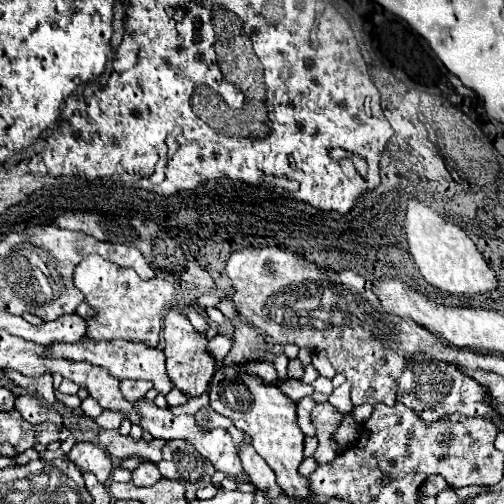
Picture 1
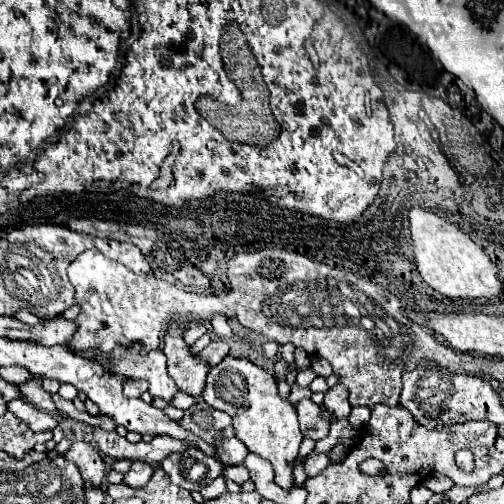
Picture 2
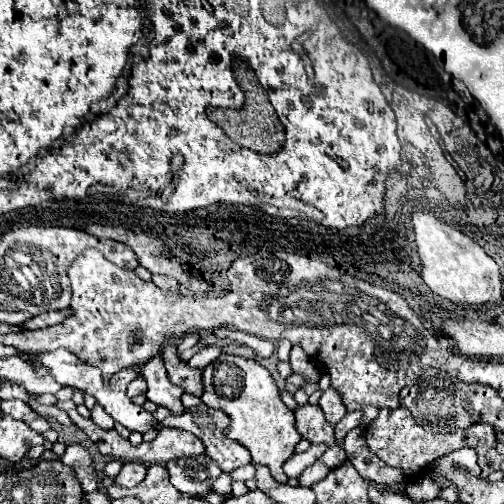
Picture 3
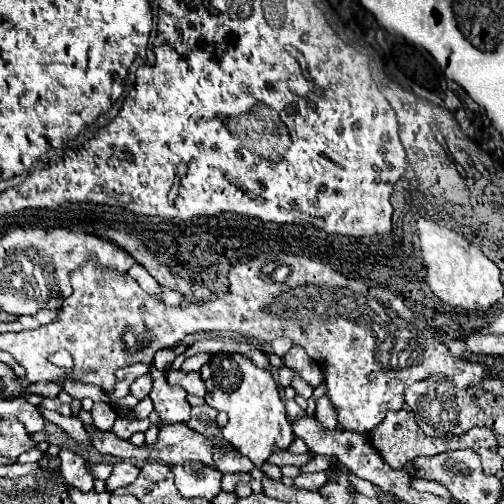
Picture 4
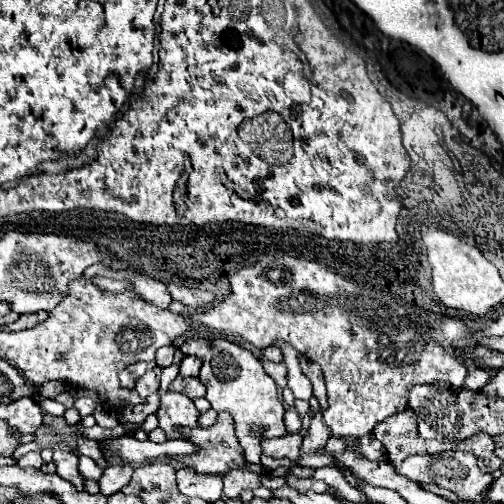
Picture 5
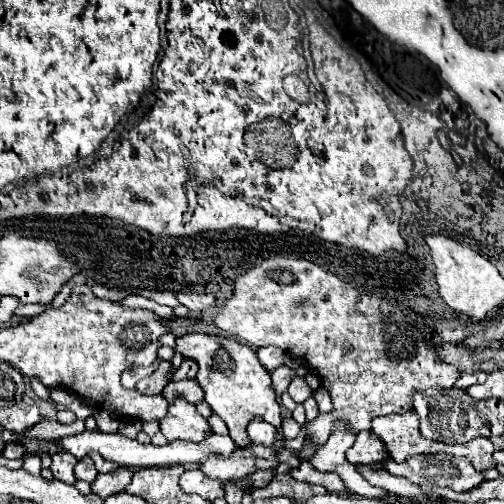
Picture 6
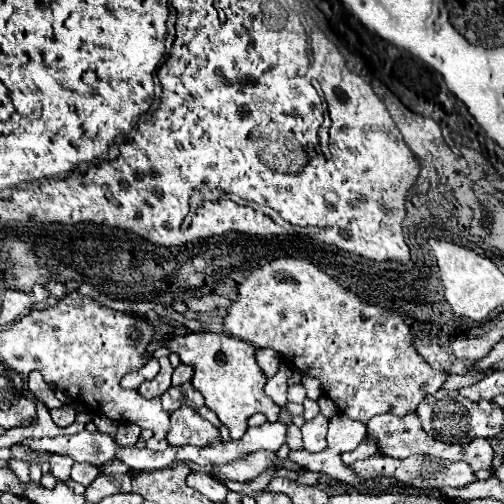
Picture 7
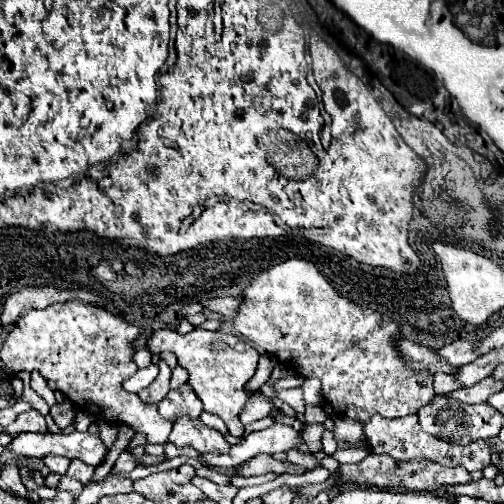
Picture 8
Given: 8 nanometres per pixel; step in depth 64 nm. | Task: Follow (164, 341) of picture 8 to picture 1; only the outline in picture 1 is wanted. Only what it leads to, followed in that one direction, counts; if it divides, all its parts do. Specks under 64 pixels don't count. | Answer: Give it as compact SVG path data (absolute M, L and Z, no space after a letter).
M230 366L214 374L210 384L210 406L216 414L226 416L232 424L252 438L252 446L274 470L276 482L288 498L312 500L310 480L298 468L304 460L304 434L296 424L296 406L276 386L266 386L258 376L240 376L238 366Z

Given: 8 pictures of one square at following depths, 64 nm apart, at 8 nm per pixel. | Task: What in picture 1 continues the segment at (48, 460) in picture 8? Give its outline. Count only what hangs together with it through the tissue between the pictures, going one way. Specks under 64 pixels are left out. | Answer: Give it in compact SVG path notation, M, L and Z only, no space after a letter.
M78 442L70 452L70 460L80 468L82 474L94 472L100 482L106 482L112 474L112 460L108 452L90 442Z

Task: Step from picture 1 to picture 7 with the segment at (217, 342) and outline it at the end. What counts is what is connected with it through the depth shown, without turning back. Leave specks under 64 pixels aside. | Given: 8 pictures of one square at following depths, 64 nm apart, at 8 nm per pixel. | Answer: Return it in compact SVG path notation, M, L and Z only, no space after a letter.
M180 364L180 366L174 370L174 376L172 376L172 384L190 382L190 380L192 380L192 372L194 372L194 368L192 368L192 366L188 366L188 364Z

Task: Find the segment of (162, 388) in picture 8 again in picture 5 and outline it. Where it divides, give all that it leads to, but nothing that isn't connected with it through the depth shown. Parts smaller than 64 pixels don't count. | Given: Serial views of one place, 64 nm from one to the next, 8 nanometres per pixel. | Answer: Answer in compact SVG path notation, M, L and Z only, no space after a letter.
M156 366L154 370L146 372L146 374L136 382L134 390L138 392L138 396L140 396L140 398L146 398L146 396L150 396L150 394L158 392L158 388L160 388L160 372L162 372L162 368L158 368L158 366Z

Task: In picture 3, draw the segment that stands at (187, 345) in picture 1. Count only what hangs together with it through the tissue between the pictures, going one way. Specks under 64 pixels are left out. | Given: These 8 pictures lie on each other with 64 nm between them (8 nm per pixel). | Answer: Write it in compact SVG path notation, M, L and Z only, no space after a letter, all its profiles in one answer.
M174 344L164 346L162 350L164 362L166 362L166 370L168 370L168 378L172 384L180 386L184 392L190 392L194 396L202 396L204 388L202 388L202 370L194 370L190 368L180 356Z

